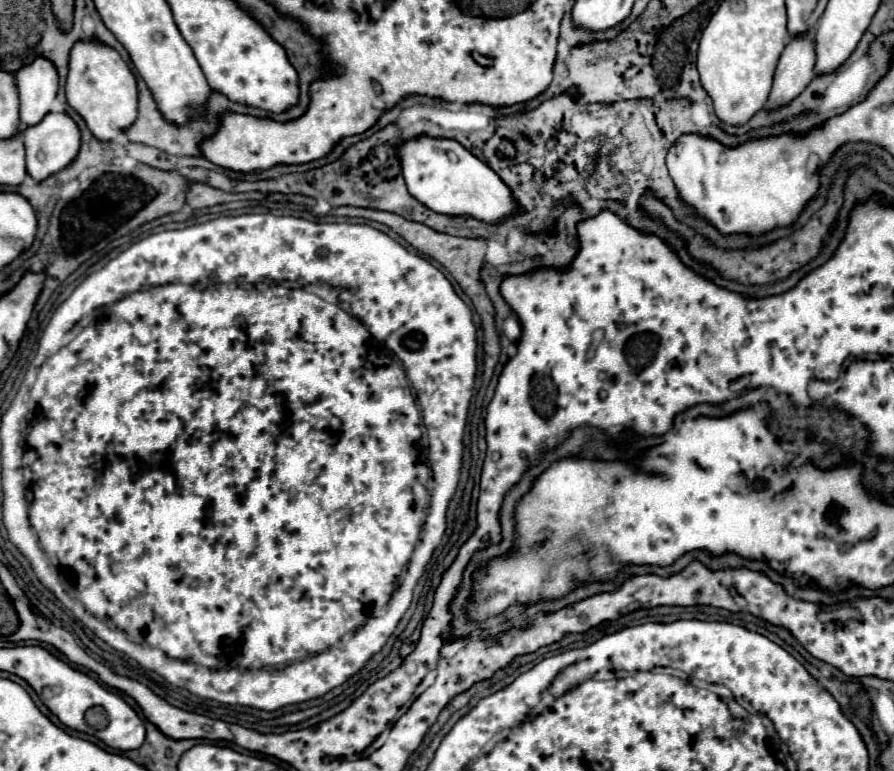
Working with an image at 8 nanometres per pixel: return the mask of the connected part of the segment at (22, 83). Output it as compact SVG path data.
M37 56L15 72L15 80L19 90L19 118L25 126L33 126L51 110L57 96L57 68L49 58Z

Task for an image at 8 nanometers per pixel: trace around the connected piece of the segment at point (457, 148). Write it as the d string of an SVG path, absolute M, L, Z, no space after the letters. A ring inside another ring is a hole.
M427 134L409 138L399 146L399 162L409 194L417 198L421 204L425 204L429 210L449 216L473 216L483 222L499 222L501 218L507 218L513 212L517 212L517 204L507 184L487 164L483 164L477 156L473 156L467 148L463 148L457 140L431 138Z

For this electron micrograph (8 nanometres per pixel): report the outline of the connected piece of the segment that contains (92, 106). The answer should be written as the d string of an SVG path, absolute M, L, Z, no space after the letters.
M77 40L69 56L67 102L83 116L87 128L99 140L113 140L117 130L125 130L137 116L135 76L123 62L119 52L99 40Z

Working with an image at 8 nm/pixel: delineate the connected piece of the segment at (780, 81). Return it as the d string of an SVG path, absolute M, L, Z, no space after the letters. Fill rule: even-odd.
M795 34L785 46L775 70L767 108L777 108L799 96L815 76L815 40L811 34Z

